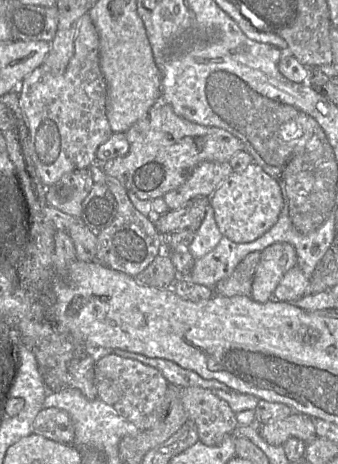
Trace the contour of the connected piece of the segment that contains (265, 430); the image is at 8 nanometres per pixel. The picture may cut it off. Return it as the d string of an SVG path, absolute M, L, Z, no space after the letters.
M292 412L273 423L258 425L262 438L270 445L283 445L289 438L296 437L305 443L317 438L315 420L305 414Z

